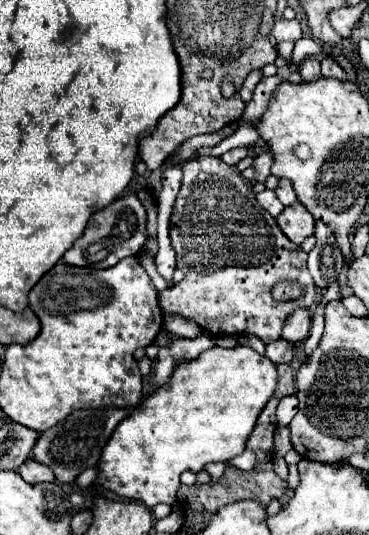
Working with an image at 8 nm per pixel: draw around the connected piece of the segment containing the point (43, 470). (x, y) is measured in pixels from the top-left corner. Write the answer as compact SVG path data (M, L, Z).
M27 458L23 462L23 466L19 468L19 474L29 484L33 484L33 482L53 482L55 480L55 472L51 472L51 468L47 468L47 464L39 464L37 460L31 460L31 458Z

